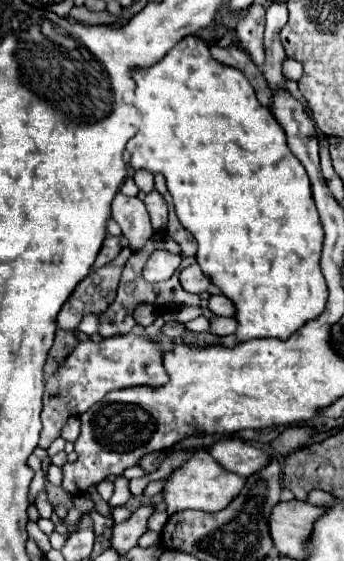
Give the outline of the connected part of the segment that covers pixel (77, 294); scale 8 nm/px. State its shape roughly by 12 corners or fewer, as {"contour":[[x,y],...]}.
{"contour":[[131,251],[87,275],[57,315],[59,329],[77,329],[87,313],[113,303]]}

